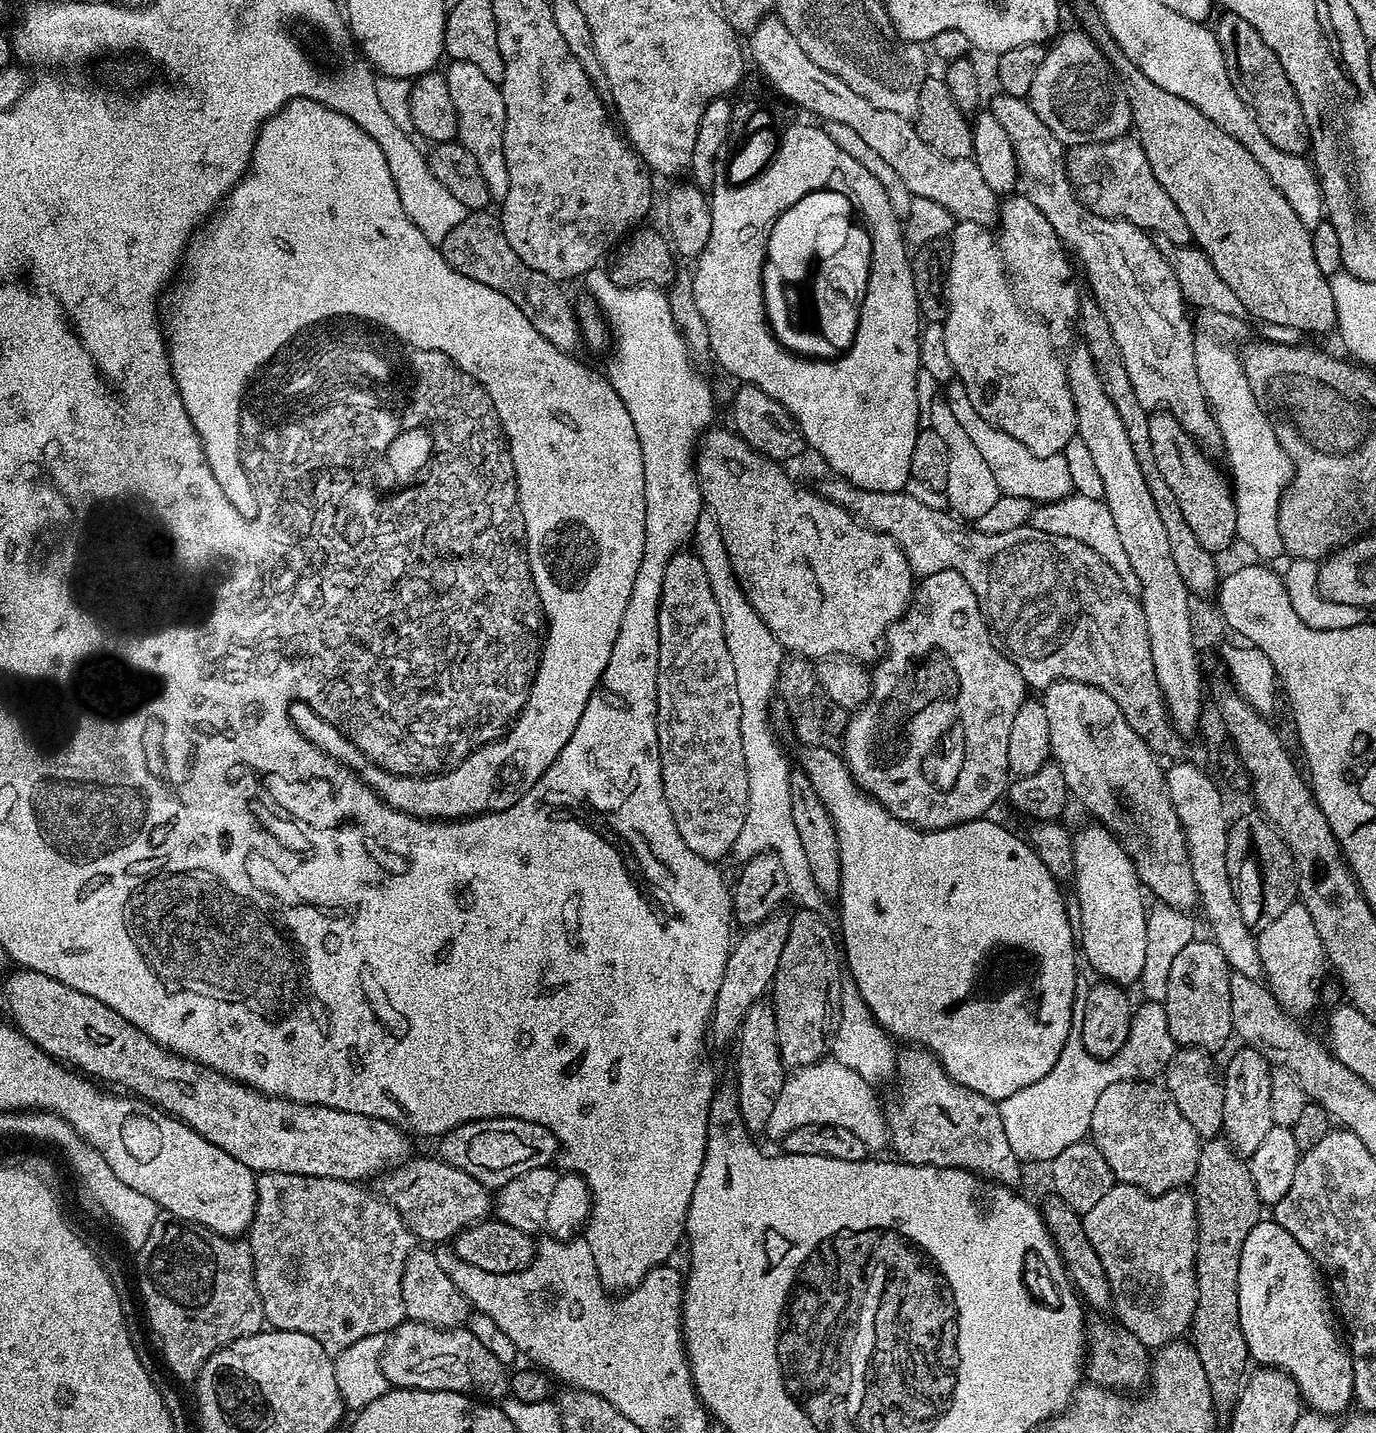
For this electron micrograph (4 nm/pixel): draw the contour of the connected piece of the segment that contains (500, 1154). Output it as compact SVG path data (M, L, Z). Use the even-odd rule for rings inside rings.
M505 1116L459 1124L445 1136L439 1137L438 1144L440 1144L439 1159L470 1174L470 1178L474 1178L489 1190L501 1188L506 1182L530 1170L549 1167L556 1152L558 1156L561 1151L556 1136L550 1130L546 1130L546 1126L538 1122L526 1122Z

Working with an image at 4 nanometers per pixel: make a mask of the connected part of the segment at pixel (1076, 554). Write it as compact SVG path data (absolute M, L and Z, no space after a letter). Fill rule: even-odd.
M832 478L822 492L861 521L864 527L894 538L917 577L938 574L942 570L960 572L962 578L970 582L970 590L974 590L978 598L996 647L1016 663L1018 674L1022 674L1029 689L1043 690L1059 680L1086 682L1090 686L1098 686L1098 690L1110 694L1110 698L1118 702L1126 722L1130 722L1130 730L1148 743L1152 752L1163 753L1164 744L1176 744L1182 740L1181 733L1176 731L1168 717L1158 674L1154 674L1144 607L1133 593L1126 590L1126 586L1122 586L1122 578L1118 578L1118 574L1114 574L1111 566L1098 558L1090 546L1074 538L1042 534L1042 530L1034 530L1030 526L1006 530L1006 534L986 534L961 522L951 511L930 510L930 506L918 502L918 498L906 490L866 490L846 479Z

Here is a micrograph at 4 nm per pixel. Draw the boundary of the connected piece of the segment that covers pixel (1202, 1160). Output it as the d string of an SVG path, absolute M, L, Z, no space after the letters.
M1208 1138L1201 1143L1194 1195L1198 1218L1198 1298L1194 1306L1190 1343L1198 1358L1202 1358L1202 1370L1206 1370L1206 1382L1210 1382L1212 1401L1217 1409L1228 1410L1236 1403L1246 1376L1244 1367L1250 1364L1246 1338L1242 1338L1242 1326L1238 1322L1238 1258L1242 1258L1246 1234L1250 1234L1262 1218L1262 1205L1258 1190L1254 1190L1254 1178L1250 1178L1245 1157L1233 1152L1232 1145L1224 1138Z

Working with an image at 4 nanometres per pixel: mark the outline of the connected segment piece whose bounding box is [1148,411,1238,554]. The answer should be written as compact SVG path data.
M1153 412L1149 415L1150 446L1154 446L1154 458L1158 458L1158 470L1162 470L1162 478L1170 490L1174 490L1178 506L1190 530L1194 530L1198 542L1206 546L1213 554L1221 554L1233 543L1237 543L1236 534L1236 501L1233 489L1226 479L1225 473L1215 468L1204 457L1205 449L1180 423L1168 412Z

